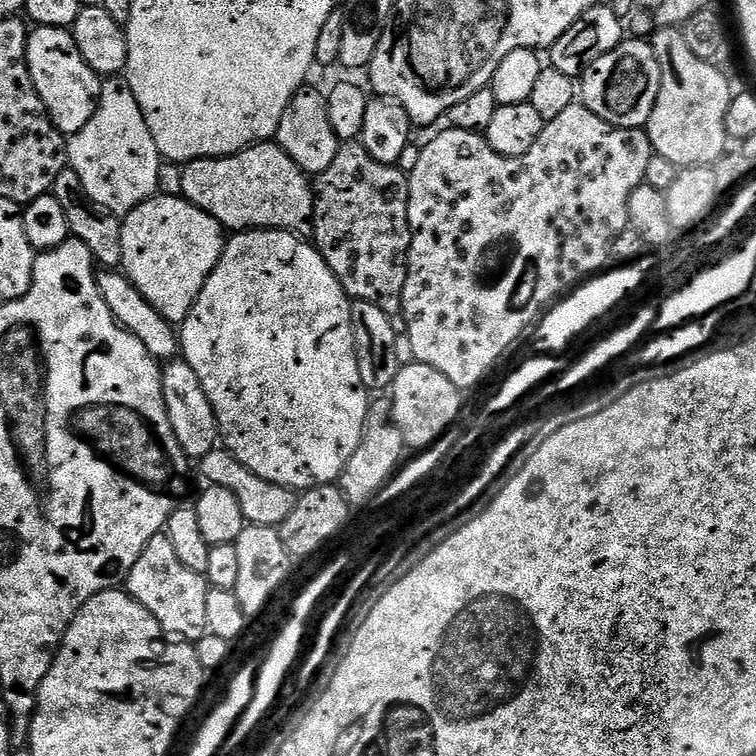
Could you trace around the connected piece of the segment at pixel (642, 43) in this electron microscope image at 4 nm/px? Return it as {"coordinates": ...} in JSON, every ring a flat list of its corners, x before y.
{"coordinates":[[628,38,610,54,602,54,582,74,578,96,584,107,594,110,598,118,619,128,644,128,654,110,660,89,660,67,651,43,644,38]]}

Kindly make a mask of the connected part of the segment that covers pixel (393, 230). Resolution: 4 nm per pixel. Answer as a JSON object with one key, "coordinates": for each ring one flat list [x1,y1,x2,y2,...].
{"coordinates":[[345,140,338,154,334,154,334,162,330,162,321,176,315,177,312,189,311,239,326,266,330,266,334,278,338,278,344,292,353,301,370,302,393,318,401,315,402,294,408,277,408,251,412,241,408,217,408,178,405,169,402,169,370,158,366,146,359,140]]}

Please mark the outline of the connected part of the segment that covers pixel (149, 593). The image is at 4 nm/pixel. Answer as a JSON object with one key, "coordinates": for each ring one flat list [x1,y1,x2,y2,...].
{"coordinates":[[166,534,146,542,146,550,138,554,138,562,134,562,126,581,128,595,154,614,164,633,184,642,195,642,209,635,206,622,206,594,209,587,204,573,190,570,180,561]]}

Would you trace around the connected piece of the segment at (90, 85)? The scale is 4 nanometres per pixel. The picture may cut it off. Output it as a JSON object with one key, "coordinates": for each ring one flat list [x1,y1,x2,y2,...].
{"coordinates":[[33,27,28,33,26,58,34,90,38,90,38,98,42,98,52,125,66,138,78,134,99,106,102,80,94,70,90,70,90,66,86,66,86,58,82,58,71,31,67,28]]}

